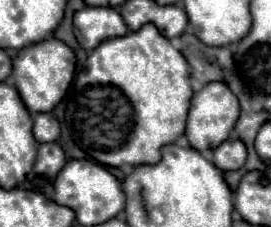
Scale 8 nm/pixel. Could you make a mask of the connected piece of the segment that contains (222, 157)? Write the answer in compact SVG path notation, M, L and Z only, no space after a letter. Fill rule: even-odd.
M229 138L219 148L213 150L213 164L223 172L239 170L245 164L245 158L247 150L239 138Z

